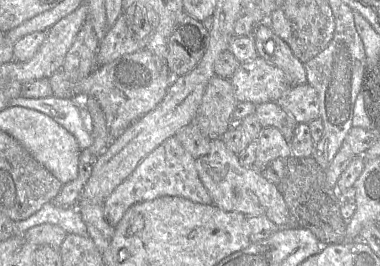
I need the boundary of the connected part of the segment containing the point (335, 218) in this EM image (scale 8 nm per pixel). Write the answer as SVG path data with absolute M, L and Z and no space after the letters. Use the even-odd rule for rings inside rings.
M290 155L286 159L284 159L284 174L283 174L280 182L278 183L278 188L284 198L284 201L285 201L290 213L291 213L294 225L310 230L314 234L314 236L319 240L321 245L340 244L340 243L344 243L344 242L348 241L347 235L346 235L346 222L347 221L345 221L340 214L339 209L340 209L341 205L336 200L336 197L334 194L334 187L330 187L328 185L328 183L326 181L326 176L325 176L325 170L322 169L322 167L316 162L316 160L312 156L296 157L296 156Z

